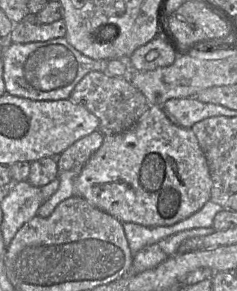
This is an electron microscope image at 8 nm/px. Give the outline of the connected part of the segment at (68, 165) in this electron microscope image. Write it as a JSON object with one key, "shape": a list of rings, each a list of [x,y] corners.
{"shape":[[[97,129],[69,146],[58,159],[58,175],[63,171],[83,167],[92,154],[100,148],[103,140],[104,134]]]}

